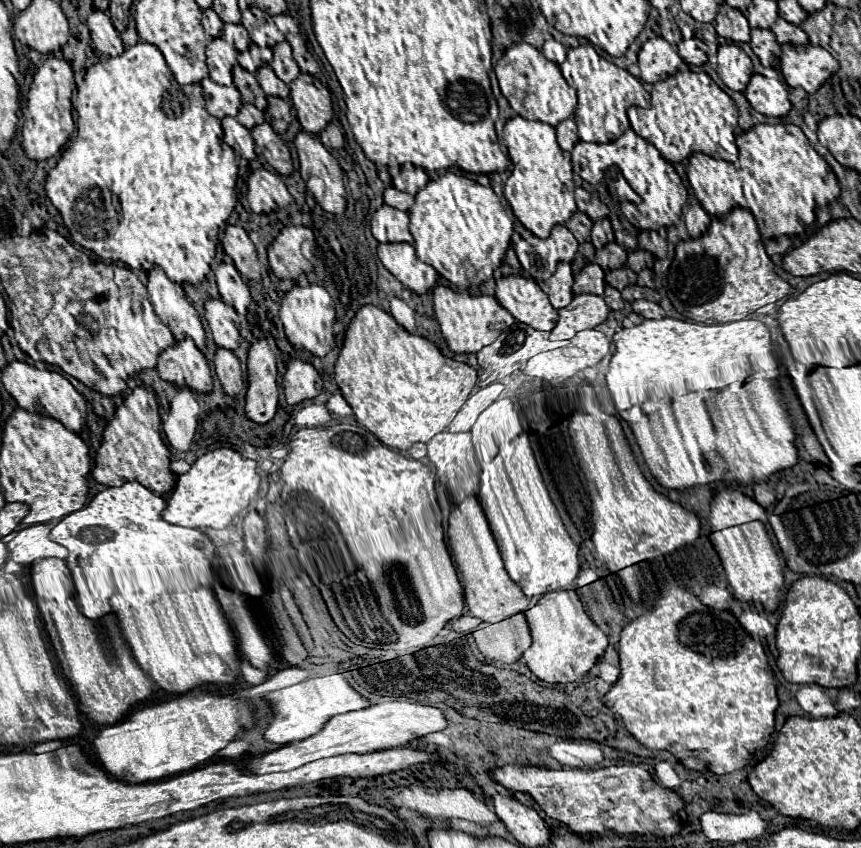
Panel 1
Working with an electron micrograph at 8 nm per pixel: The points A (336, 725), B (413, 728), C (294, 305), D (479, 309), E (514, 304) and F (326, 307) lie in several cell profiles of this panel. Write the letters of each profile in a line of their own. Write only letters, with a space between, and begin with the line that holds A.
A B
C F
D
E

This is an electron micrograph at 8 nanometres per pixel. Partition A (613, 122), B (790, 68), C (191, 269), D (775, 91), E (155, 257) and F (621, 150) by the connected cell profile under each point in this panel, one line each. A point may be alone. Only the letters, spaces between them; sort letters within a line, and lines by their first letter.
A
B
C E
D
F

